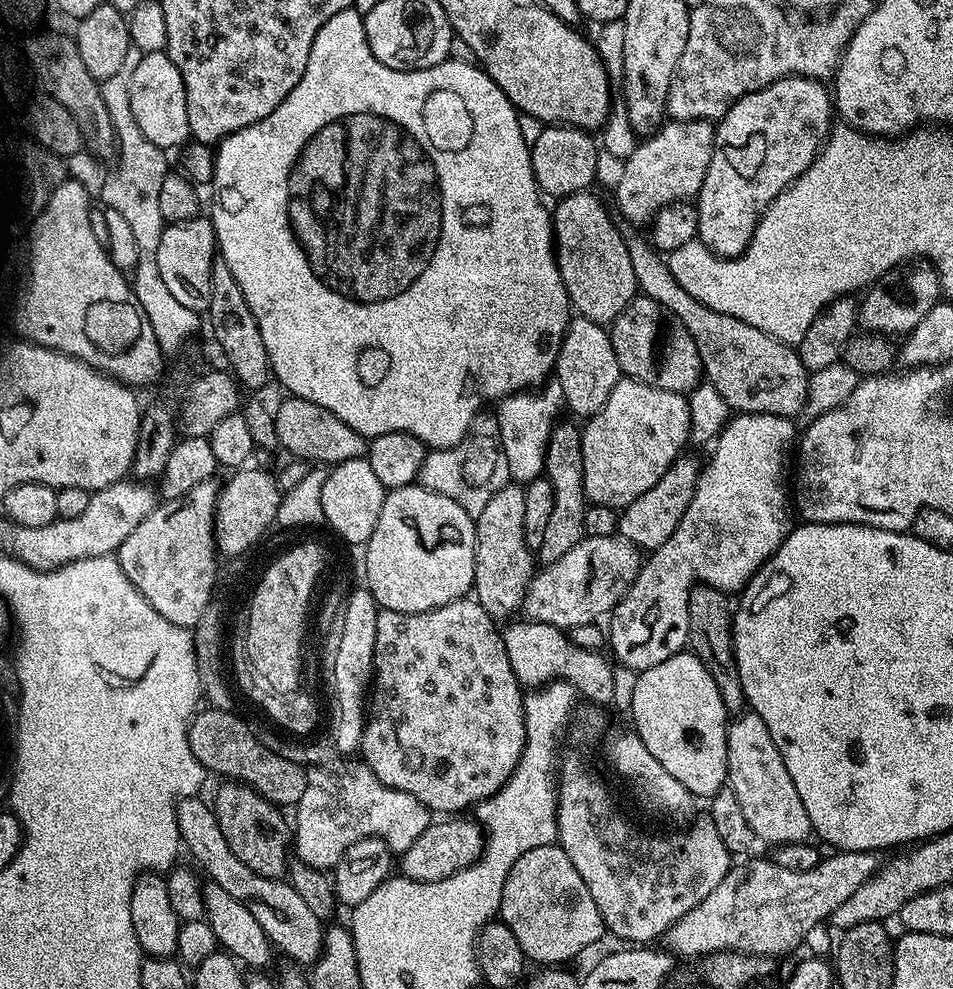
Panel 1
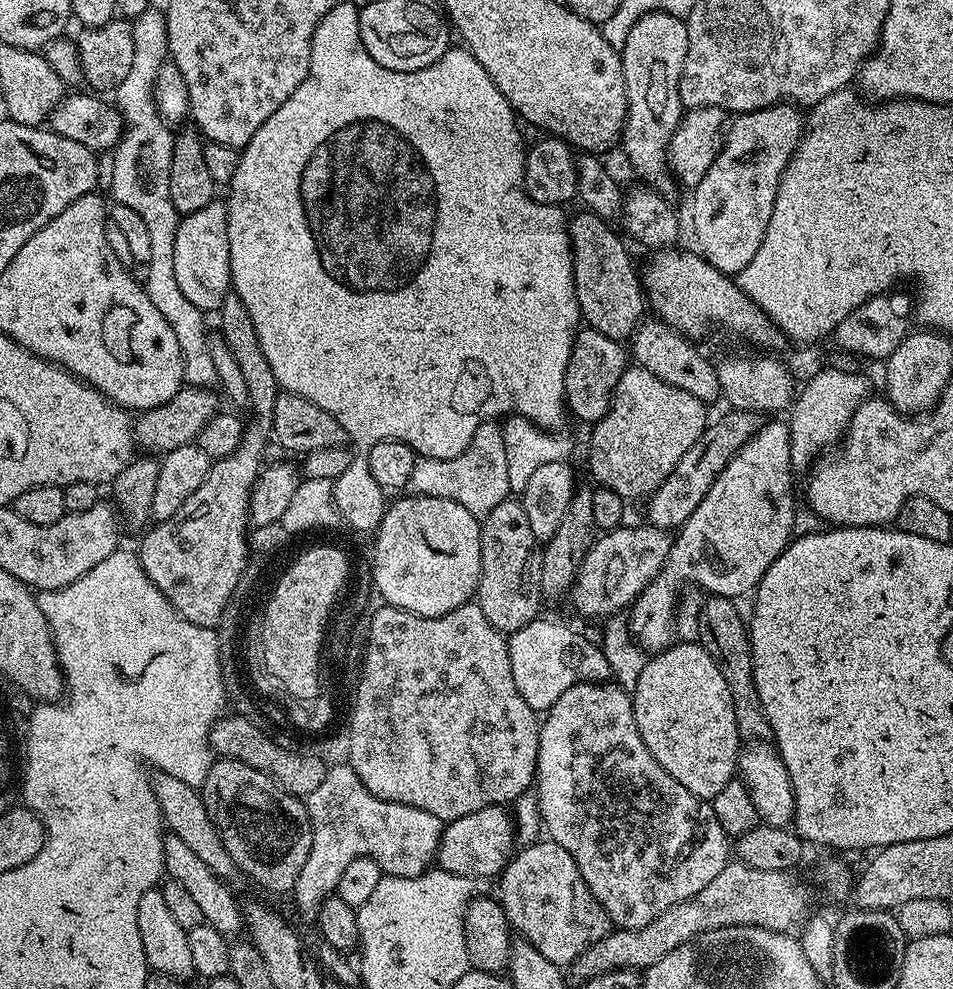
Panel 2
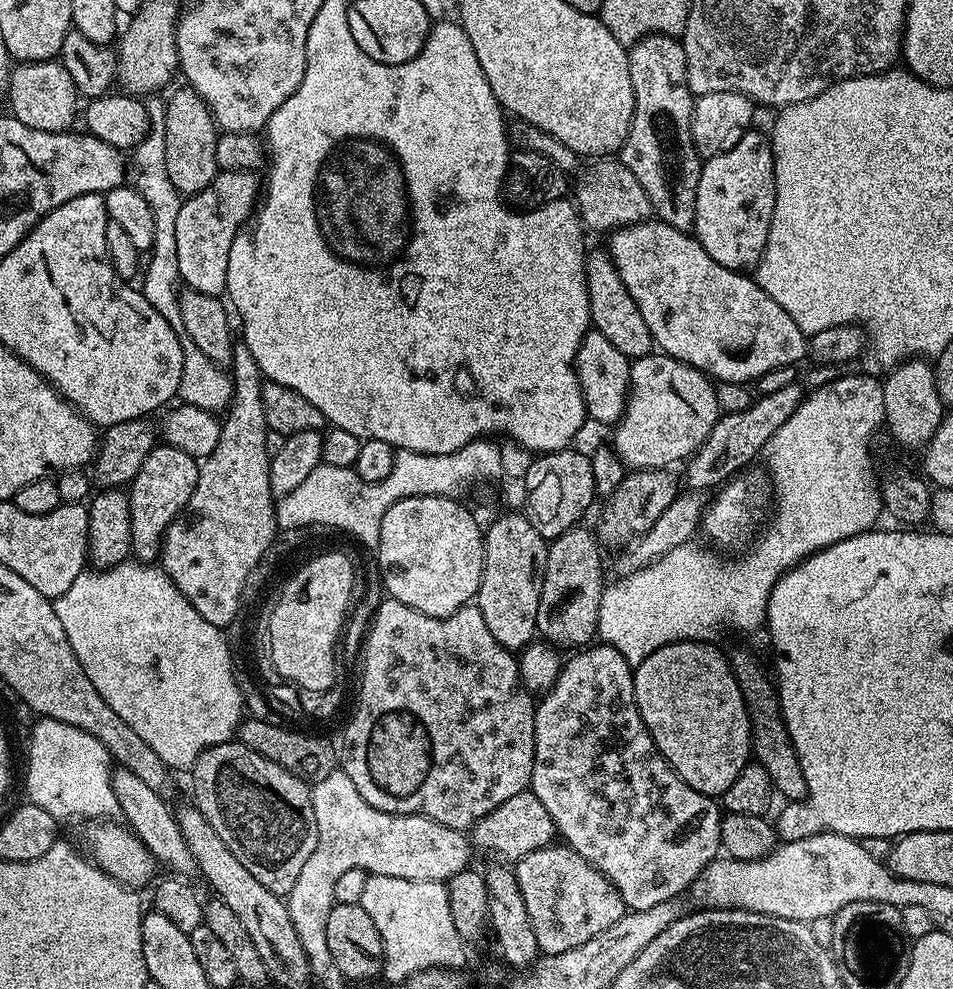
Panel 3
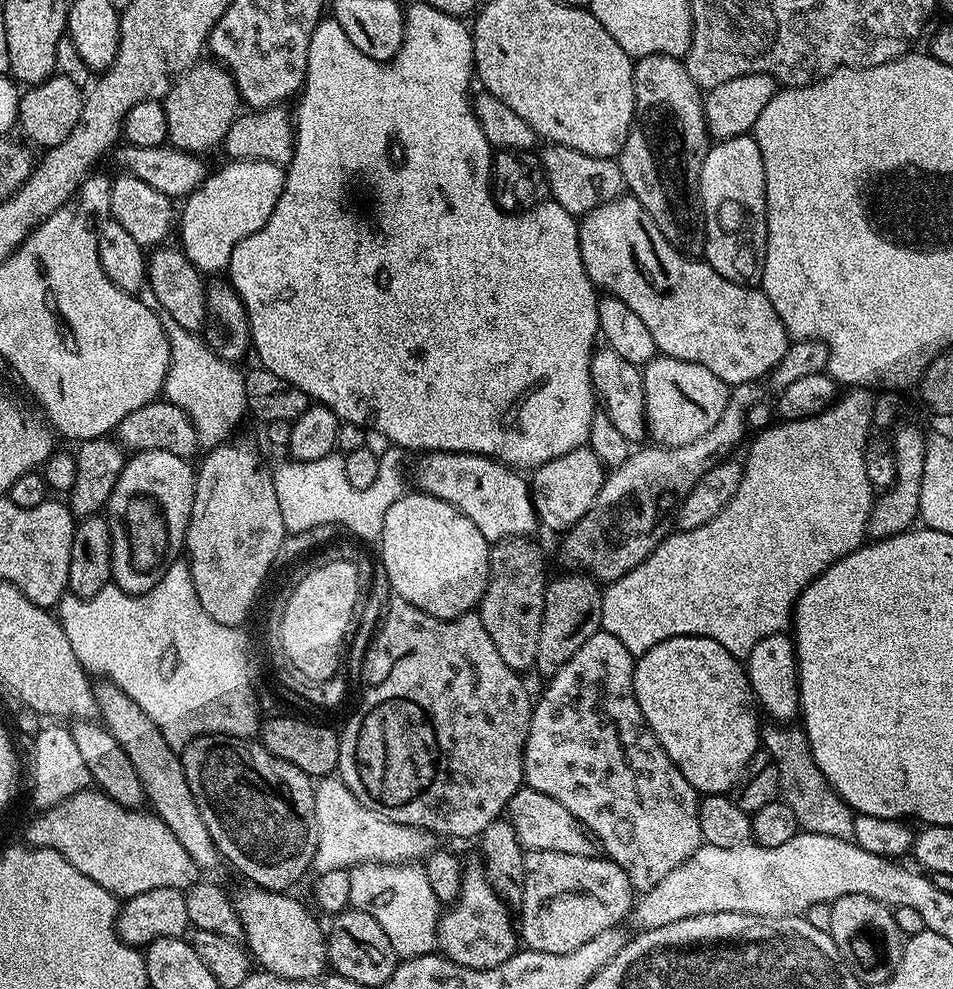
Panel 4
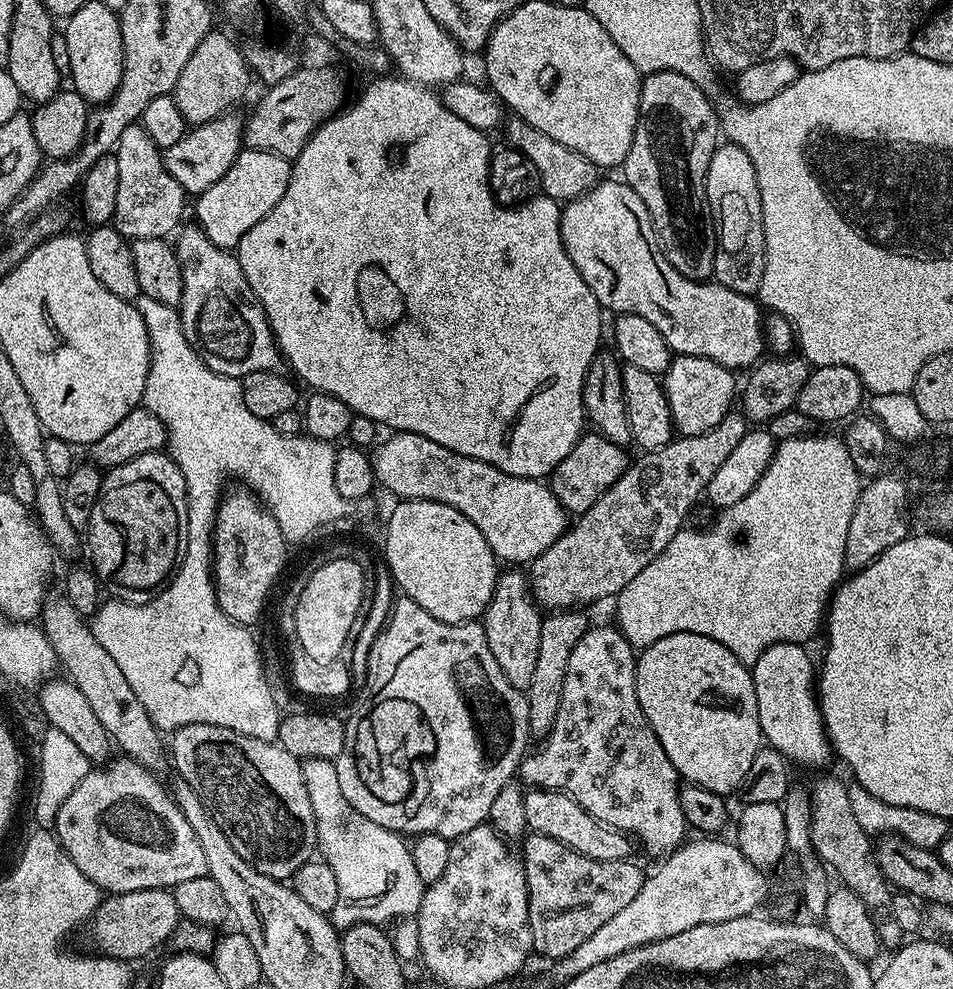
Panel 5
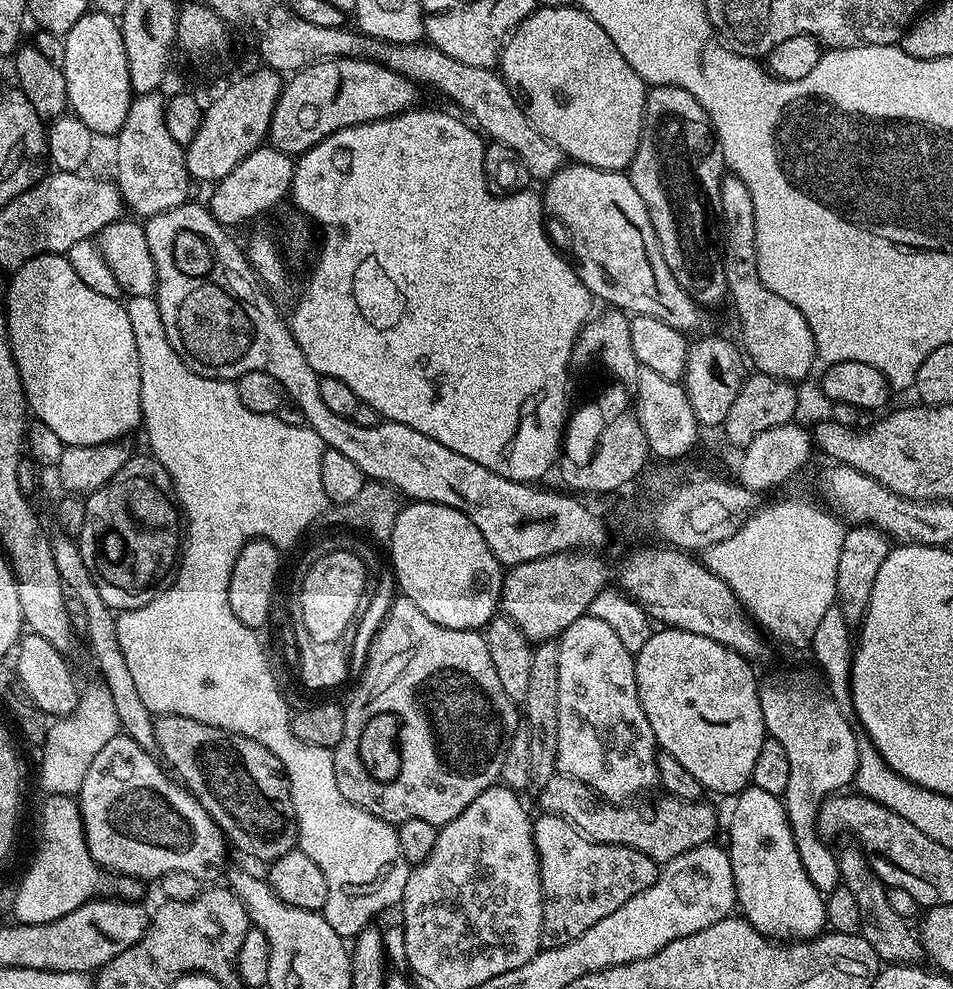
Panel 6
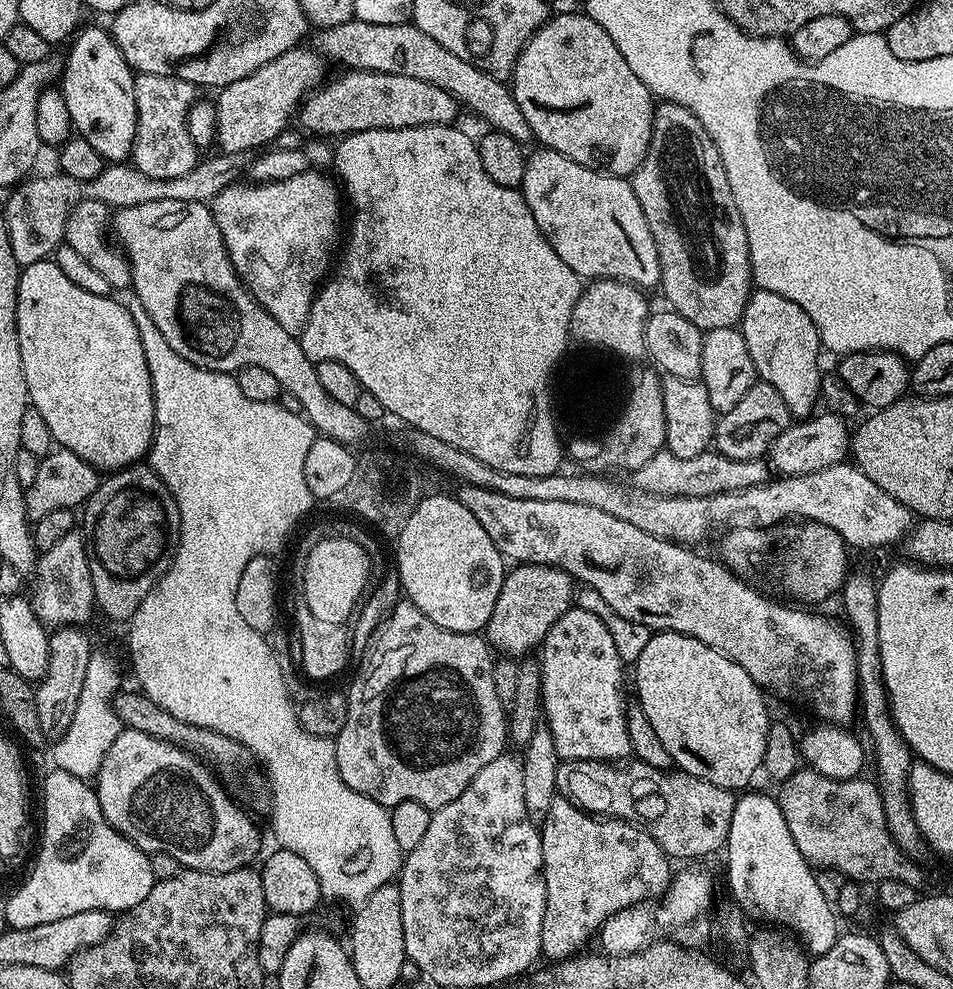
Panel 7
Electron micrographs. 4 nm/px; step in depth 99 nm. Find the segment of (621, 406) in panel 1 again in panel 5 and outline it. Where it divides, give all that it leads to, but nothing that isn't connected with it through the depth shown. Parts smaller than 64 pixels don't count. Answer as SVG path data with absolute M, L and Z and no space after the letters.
M673 355L670 366L664 371L662 383L664 393L666 394L666 402L670 406L670 414L672 415L673 429L680 436L698 436L710 430L714 426L718 426L722 422L722 418L733 407L732 399L738 396L738 380L734 377L733 369L722 366L718 362L714 362L710 358L698 358L697 356L681 356Z

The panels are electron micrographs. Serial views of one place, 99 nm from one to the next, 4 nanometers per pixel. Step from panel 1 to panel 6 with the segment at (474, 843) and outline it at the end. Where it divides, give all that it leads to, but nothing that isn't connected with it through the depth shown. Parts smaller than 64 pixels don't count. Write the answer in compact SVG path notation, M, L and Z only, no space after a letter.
M559 774L552 776L550 782L546 782L546 786L539 789L538 795L540 795L541 809L544 812L549 812L555 816L563 816L564 819L569 820L578 831L584 833L584 836L590 838L594 843L617 844L618 846L633 848L642 854L646 854L660 866L667 864L669 860L678 858L683 852L689 852L703 844L711 844L717 839L716 812L710 805L704 804L703 799L684 801L679 800L678 797L664 794L661 795L661 800L656 800L653 804L637 803L635 806L609 804L602 802L600 797L581 780Z

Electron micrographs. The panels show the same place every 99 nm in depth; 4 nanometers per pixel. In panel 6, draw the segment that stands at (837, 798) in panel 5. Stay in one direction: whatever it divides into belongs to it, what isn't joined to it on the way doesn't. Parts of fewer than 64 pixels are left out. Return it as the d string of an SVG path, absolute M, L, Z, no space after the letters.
M858 846L839 849L836 857L842 886L854 894L858 902L858 914L860 915L859 935L863 936L866 942L874 950L874 954L885 965L911 964L919 965L925 959L924 946L920 942L919 935L914 931L909 921L902 914L897 914L890 906L888 888L874 874L874 870L868 864L868 857Z

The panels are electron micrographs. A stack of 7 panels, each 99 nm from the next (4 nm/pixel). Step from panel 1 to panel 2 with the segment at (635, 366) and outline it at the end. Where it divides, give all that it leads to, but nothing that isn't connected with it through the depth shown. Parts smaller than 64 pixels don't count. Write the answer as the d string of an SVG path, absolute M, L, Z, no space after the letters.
M659 318L645 319L637 326L635 332L630 337L630 356L632 356L639 367L653 372L655 376L660 376L663 380L669 380L680 388L684 388L694 398L704 401L705 405L712 406L721 399L720 383L716 373L715 363L707 360L689 337L683 336L681 332L671 328Z

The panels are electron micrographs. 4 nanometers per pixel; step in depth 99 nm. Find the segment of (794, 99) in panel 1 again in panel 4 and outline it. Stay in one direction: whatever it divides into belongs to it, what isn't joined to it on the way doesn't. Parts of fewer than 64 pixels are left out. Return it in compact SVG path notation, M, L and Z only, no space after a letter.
M755 135L735 136L729 140L713 143L709 147L706 158L702 162L700 202L704 206L704 229L706 230L703 259L707 260L711 268L718 270L718 274L722 274L722 278L726 278L730 282L749 286L759 285L764 278L764 259L766 258L766 246L768 245L768 207L766 206L766 174L764 173L764 163L762 162L762 150L758 150L758 142Z

